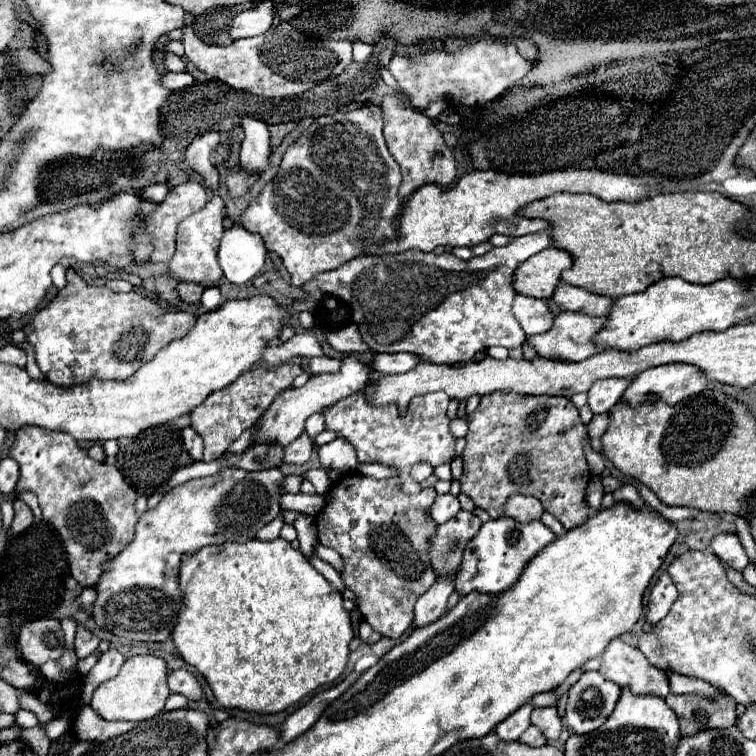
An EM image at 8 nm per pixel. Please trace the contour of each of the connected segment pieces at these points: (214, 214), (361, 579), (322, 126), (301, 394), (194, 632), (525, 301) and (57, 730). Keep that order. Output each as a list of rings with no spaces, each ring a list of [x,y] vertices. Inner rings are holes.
[[[214,195],[204,209],[192,213],[190,217],[186,217],[180,225],[178,225],[178,239],[176,239],[176,253],[170,261],[170,269],[164,275],[156,275],[154,277],[154,295],[160,301],[166,301],[168,305],[176,305],[180,301],[178,295],[178,285],[180,283],[198,283],[202,287],[214,287],[218,285],[220,277],[222,277],[222,269],[216,261],[216,251],[220,245],[220,237],[224,231],[224,201]]]
[[[360,473],[342,475],[334,487],[326,493],[326,503],[316,515],[318,541],[340,553],[344,561],[342,581],[358,597],[358,609],[370,627],[384,637],[398,639],[414,621],[416,599],[436,581],[436,571],[430,563],[430,537],[436,533],[438,523],[430,517],[430,507],[436,499],[434,489],[422,489],[416,495],[406,495],[400,491],[398,481],[390,479],[370,479]]]
[[[364,105],[356,111],[334,113],[316,117],[304,135],[300,135],[284,153],[278,175],[264,185],[260,195],[250,201],[242,213],[242,227],[262,235],[266,249],[274,251],[288,273],[292,275],[292,285],[302,287],[312,281],[318,273],[336,269],[346,261],[366,257],[372,243],[380,245],[382,239],[396,239],[394,221],[400,213],[400,167],[390,155],[382,137],[382,113],[378,105]],[[328,183],[338,185],[332,189]],[[338,191],[350,193],[350,201],[338,195]]]
[[[352,355],[344,357],[338,373],[312,375],[304,387],[298,387],[298,389],[290,387],[284,393],[280,393],[272,401],[268,411],[262,415],[262,421],[260,421],[260,427],[258,427],[254,441],[274,441],[280,445],[292,443],[304,431],[304,423],[312,413],[318,413],[318,411],[326,409],[328,405],[334,405],[336,401],[342,401],[344,397],[358,393],[370,381],[372,381],[372,367],[370,365],[366,365],[364,361],[360,361],[358,357],[352,357]]]
[[[252,539],[248,543],[238,543],[238,541],[226,541],[224,545],[208,545],[204,549],[198,549],[196,553],[184,555],[184,561],[180,565],[180,593],[182,593],[182,611],[178,613],[178,621],[170,633],[180,657],[196,667],[208,681],[216,701],[222,707],[236,707],[242,711],[256,711],[256,713],[278,713],[284,711],[286,707],[294,705],[300,701],[304,695],[312,693],[320,685],[332,683],[338,679],[346,667],[348,661],[348,643],[354,637],[354,631],[350,627],[350,615],[342,607],[342,595],[332,589],[332,585],[310,565],[310,561],[298,551],[292,549],[288,541],[284,539],[274,539],[274,541],[260,541]]]
[[[520,293],[514,297],[512,313],[514,313],[516,321],[522,325],[526,335],[544,333],[546,329],[552,327],[552,319],[554,319],[548,309],[546,299],[532,299],[532,297],[520,295]]]
[[[54,719],[48,725],[42,725],[42,729],[46,731],[50,741],[56,741],[56,737],[60,737],[64,731],[68,731],[68,725],[70,725],[70,719]]]

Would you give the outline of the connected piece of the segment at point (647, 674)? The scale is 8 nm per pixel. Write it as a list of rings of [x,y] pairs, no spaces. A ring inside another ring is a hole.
[[[620,639],[610,641],[606,651],[600,655],[600,673],[620,687],[630,687],[632,693],[666,697],[670,693],[668,675],[662,669],[654,669],[640,649],[626,645]]]

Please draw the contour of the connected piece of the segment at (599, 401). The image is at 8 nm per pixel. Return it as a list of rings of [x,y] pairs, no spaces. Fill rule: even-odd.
[[[608,377],[608,379],[594,381],[588,391],[588,405],[592,413],[608,413],[608,409],[620,401],[628,385],[632,385],[632,381],[634,377],[630,377],[628,381],[620,381],[620,377]]]

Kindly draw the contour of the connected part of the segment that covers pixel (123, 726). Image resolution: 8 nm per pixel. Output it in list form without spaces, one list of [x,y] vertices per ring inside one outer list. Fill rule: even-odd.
[[[82,705],[80,715],[76,717],[74,725],[74,737],[78,741],[106,741],[110,737],[118,737],[130,729],[134,729],[138,723],[130,721],[106,721],[102,719],[90,705]]]

